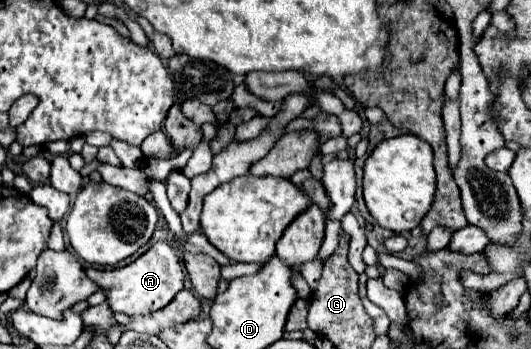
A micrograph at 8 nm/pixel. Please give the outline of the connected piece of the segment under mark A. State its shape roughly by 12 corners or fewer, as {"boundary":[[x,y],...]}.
{"boundary":[[166,242],[128,266],[86,274],[112,312],[150,314],[184,288]]}

